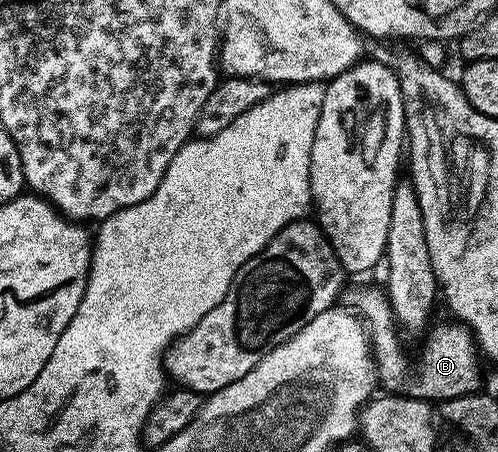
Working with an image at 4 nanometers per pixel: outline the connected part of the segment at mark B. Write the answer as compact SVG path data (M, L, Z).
M381 287L372 288L346 288L343 301L348 308L360 314L367 326L373 346L373 356L377 362L377 380L382 386L386 385L384 387L386 390L394 394L408 394L430 403L440 403L449 401L452 397L462 397L468 393L478 392L482 388L482 358L479 356L479 346L473 334L464 325L453 319L448 319L449 321L443 322L442 325L434 324L424 338L425 346L421 349L417 369L412 369L409 366L409 357L401 346L402 334L399 332L397 322L393 319L393 309L389 306L386 290Z

